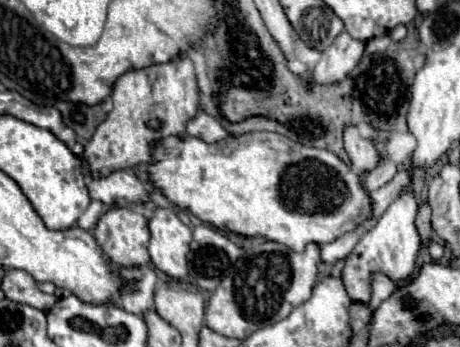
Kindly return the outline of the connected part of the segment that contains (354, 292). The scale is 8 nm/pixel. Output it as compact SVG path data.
M402 190L400 196L388 206L388 210L380 216L378 224L364 234L364 238L356 244L356 248L350 252L346 266L342 270L342 278L346 284L346 290L352 300L368 304L370 302L370 272L380 270L388 274L392 280L402 282L408 280L414 272L416 254L420 248L418 228L414 226L414 218L418 214L418 200L412 192Z

